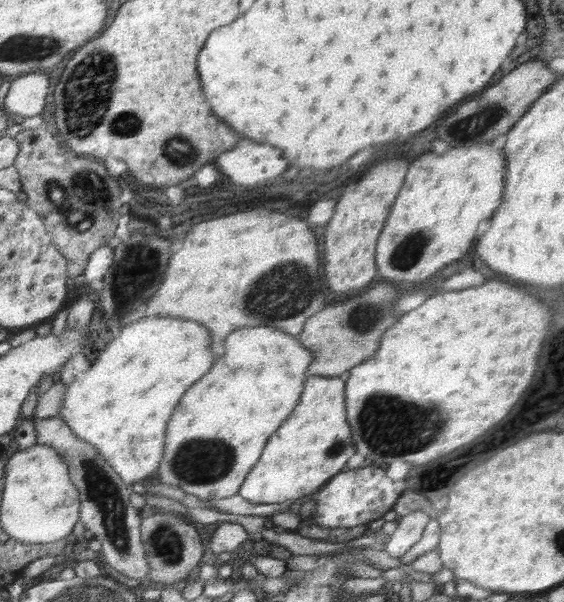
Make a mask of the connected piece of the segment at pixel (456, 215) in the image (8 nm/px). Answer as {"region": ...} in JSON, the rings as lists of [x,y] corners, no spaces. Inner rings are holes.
{"region":[[[494,141],[456,147],[444,154],[424,154],[412,162],[410,176],[405,176],[406,188],[401,188],[402,196],[397,196],[398,204],[393,204],[394,212],[390,212],[390,224],[386,224],[386,232],[381,232],[378,240],[376,260],[380,281],[390,280],[392,284],[398,280],[422,282],[470,250],[480,222],[490,220],[504,199],[508,160],[505,150],[493,149],[492,146]]]}

